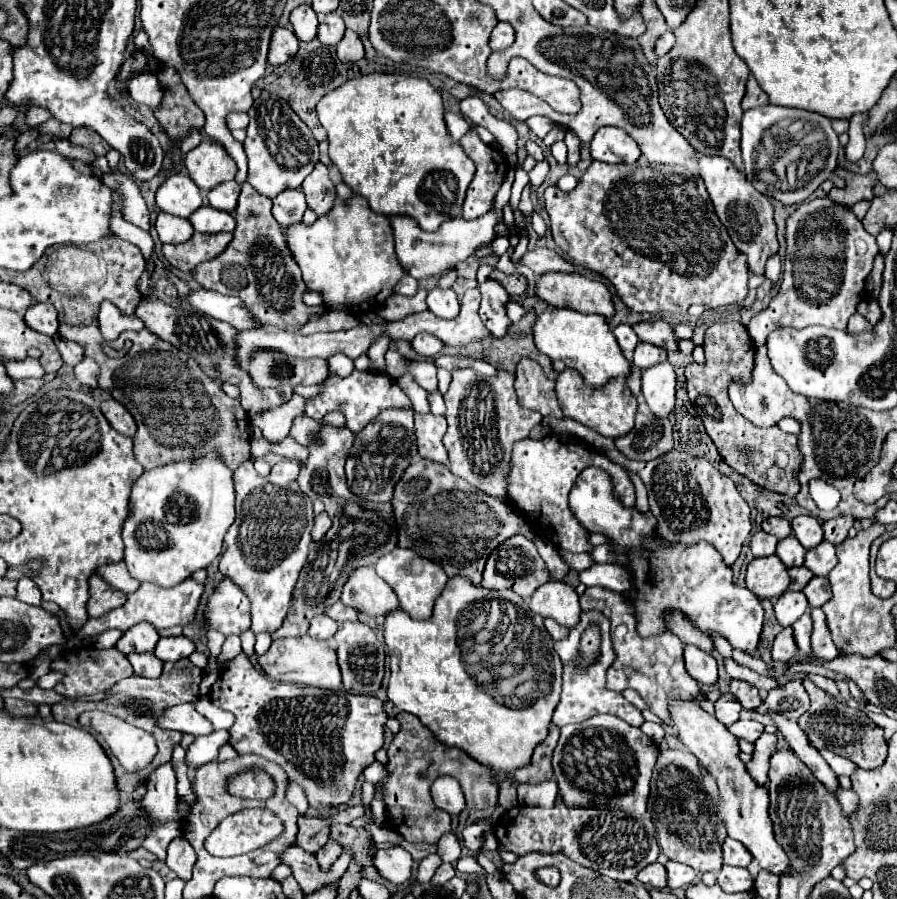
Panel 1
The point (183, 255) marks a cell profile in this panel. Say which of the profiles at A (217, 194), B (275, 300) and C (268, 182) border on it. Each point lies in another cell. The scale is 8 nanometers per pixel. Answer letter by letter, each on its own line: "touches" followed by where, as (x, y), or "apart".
A: apart
B: touches (211, 259)
C: apart

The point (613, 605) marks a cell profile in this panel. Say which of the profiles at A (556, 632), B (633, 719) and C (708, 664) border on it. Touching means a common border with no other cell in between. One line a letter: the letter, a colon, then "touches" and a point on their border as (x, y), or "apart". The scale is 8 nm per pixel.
A: apart
B: touches (612, 646)
C: touches (687, 670)

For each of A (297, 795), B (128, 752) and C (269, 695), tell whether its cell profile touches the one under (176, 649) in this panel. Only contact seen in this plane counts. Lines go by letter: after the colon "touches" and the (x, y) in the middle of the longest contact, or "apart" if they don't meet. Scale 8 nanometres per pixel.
A: apart
B: apart
C: apart

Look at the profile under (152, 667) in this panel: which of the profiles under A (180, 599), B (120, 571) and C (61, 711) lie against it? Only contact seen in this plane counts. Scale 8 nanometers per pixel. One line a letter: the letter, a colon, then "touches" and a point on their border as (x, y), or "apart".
A: apart
B: apart
C: touches (150, 677)

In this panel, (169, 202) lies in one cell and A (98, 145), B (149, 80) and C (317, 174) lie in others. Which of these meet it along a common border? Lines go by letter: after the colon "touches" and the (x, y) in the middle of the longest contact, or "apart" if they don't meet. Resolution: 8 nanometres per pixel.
A: apart
B: apart
C: apart

